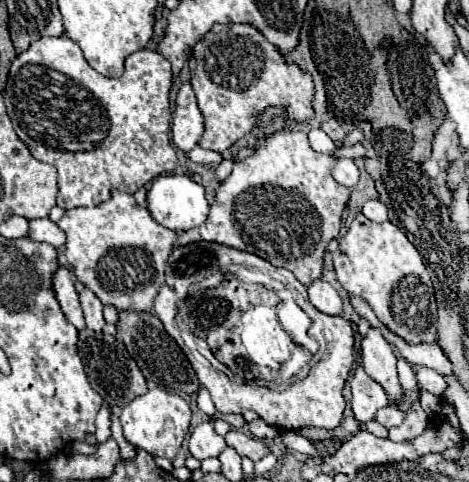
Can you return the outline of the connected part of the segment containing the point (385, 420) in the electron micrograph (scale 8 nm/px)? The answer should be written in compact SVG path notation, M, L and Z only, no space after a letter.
M389 405L378 410L375 420L384 424L386 428L398 427L402 424L405 413L397 406Z

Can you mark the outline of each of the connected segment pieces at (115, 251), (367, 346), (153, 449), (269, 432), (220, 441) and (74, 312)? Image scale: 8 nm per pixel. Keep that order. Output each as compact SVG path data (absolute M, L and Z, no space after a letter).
M118 190L102 206L66 210L58 226L66 234L66 258L86 288L116 310L152 310L158 286L162 286L166 258L174 248L174 230L156 224L150 212L136 204L132 194Z
M370 328L362 340L362 368L366 374L370 374L376 382L380 382L386 392L390 394L392 404L402 398L402 388L396 374L396 354L392 344L384 338L384 334L378 328Z
M152 388L146 394L136 396L130 404L122 408L120 422L124 428L124 438L132 446L146 450L150 456L174 460L190 428L190 406L176 394L168 394L162 388Z
M261 418L249 422L248 428L255 437L262 440L274 438L279 434L277 428L266 424Z
M204 422L196 426L196 430L190 436L190 454L196 460L206 460L206 458L218 458L222 450L226 448L226 442L222 436L218 436L212 428L210 422Z
M58 264L56 272L52 274L52 292L54 298L58 300L62 314L68 318L70 324L74 324L78 330L84 328L84 316L82 316L82 308L78 302L78 292L74 288L72 282L72 274L68 268L64 268L62 264Z

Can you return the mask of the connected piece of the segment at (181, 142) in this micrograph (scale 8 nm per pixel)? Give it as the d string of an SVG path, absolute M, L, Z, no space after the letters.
M182 82L176 96L176 110L172 118L172 140L182 152L190 152L204 132L202 114L196 106L190 82Z

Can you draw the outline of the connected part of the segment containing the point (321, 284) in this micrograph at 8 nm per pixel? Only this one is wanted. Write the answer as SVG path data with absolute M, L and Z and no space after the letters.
M324 280L312 282L308 286L308 296L310 302L324 314L330 316L340 316L342 314L342 298L338 296L338 292Z

